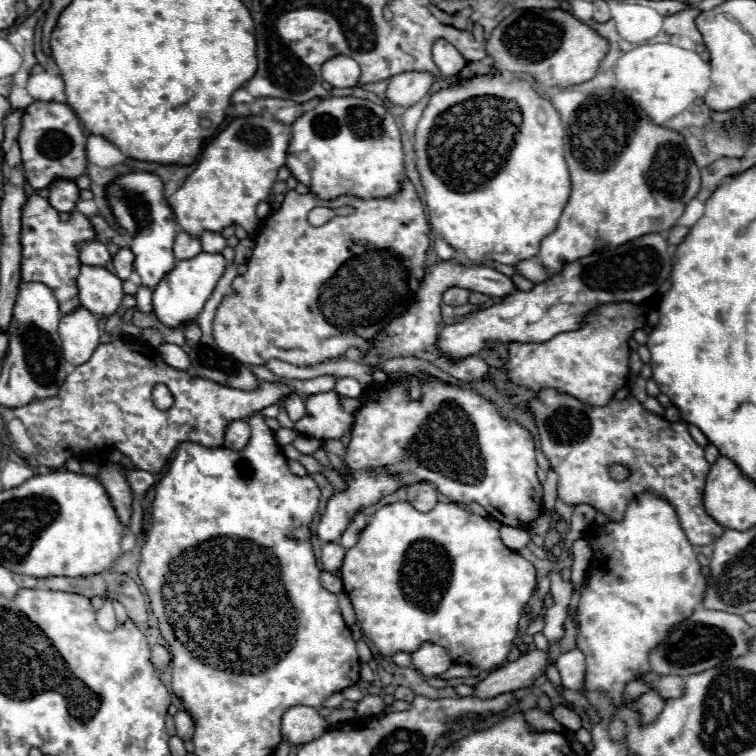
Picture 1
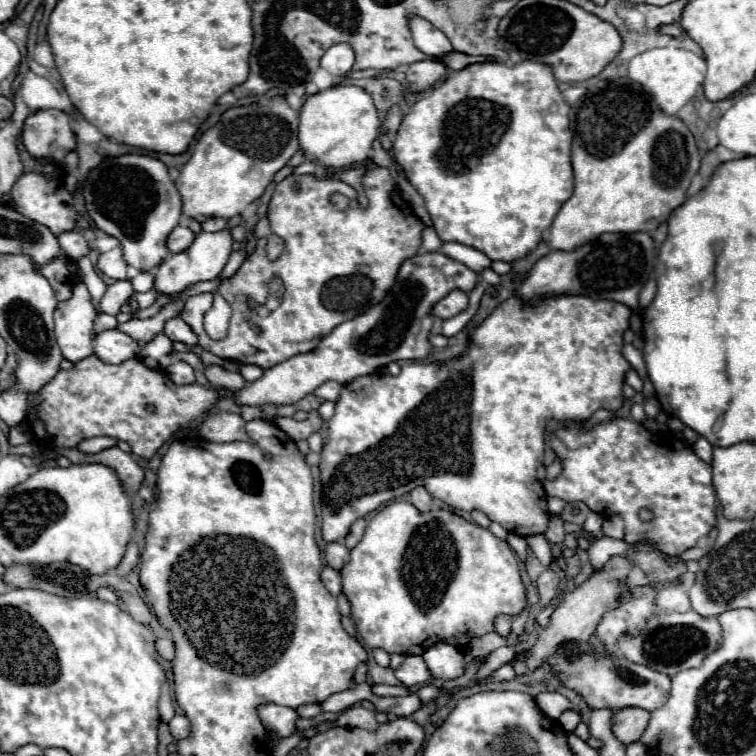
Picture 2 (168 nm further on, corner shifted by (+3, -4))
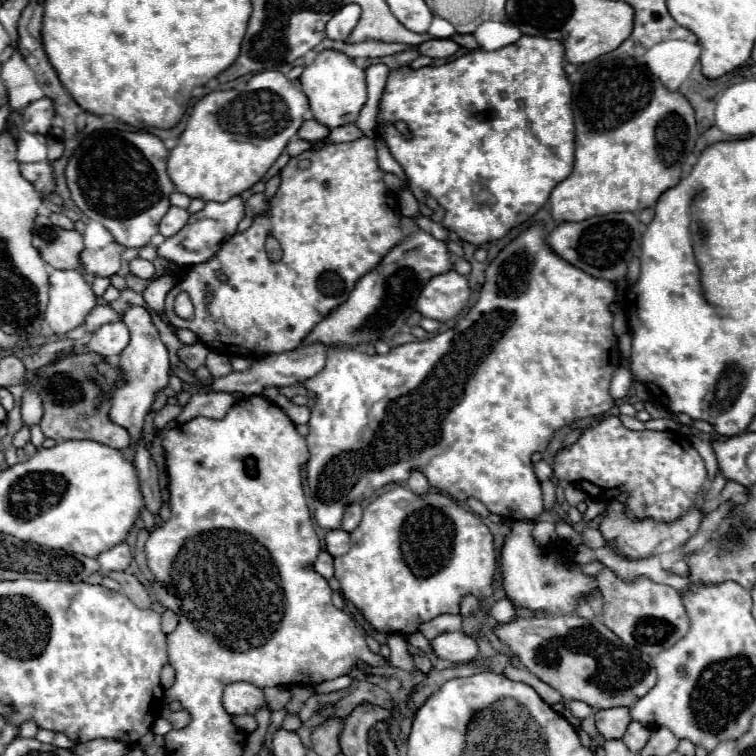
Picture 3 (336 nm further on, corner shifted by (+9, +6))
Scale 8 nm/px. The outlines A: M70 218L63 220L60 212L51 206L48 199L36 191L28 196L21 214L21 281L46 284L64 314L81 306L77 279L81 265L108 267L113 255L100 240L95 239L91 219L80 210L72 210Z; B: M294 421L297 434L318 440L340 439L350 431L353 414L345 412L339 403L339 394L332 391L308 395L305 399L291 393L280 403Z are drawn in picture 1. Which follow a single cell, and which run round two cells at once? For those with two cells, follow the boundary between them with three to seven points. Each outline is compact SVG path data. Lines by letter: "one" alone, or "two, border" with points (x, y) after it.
A: two, border (94, 239), (88, 238), (76, 245), (76, 253), (81, 264)
B: two, border (305, 399), (305, 414), (294, 422)

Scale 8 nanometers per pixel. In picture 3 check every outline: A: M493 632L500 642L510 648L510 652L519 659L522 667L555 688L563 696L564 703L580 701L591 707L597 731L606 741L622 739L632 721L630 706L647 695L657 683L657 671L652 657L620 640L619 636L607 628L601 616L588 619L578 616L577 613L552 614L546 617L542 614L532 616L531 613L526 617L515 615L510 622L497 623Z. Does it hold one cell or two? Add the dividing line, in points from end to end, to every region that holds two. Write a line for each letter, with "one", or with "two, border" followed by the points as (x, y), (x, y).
A: two, border (629, 707), (609, 707), (594, 711)

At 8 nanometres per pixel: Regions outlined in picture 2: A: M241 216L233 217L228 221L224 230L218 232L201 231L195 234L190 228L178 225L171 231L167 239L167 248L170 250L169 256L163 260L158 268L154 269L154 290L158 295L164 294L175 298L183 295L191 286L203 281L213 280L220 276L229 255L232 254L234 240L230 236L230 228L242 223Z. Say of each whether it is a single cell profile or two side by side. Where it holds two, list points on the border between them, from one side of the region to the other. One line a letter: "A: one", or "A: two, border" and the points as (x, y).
A: two, border (195, 234), (192, 242), (186, 249), (180, 253), (170, 254)

